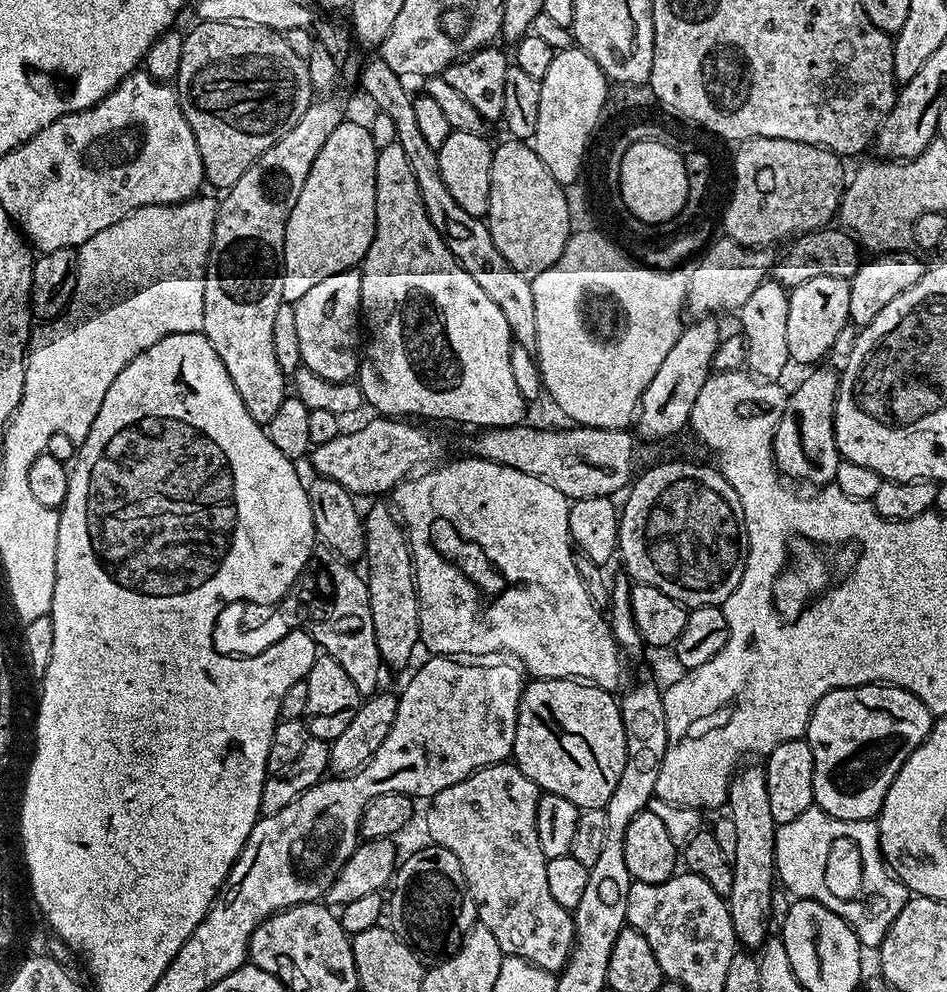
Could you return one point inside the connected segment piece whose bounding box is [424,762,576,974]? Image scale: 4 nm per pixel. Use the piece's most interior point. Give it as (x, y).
(489, 821)

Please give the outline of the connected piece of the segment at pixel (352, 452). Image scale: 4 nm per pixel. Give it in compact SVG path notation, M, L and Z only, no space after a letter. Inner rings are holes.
M404 418L376 419L380 420L372 420L369 424L354 429L353 432L341 431L340 436L333 438L331 442L315 445L310 452L310 461L312 460L314 470L312 472L317 477L333 479L334 482L338 482L339 486L344 486L346 491L351 492L354 497L361 498L361 496L376 496L379 492L391 493L396 485L409 479L417 470L423 469L425 466L435 465L445 459L443 442L434 433L419 428L416 425L419 423L409 422Z

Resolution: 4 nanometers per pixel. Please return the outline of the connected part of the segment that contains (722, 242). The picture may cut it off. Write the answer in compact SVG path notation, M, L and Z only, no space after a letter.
M727 238L719 239L714 241L713 244L711 241L703 249L702 255L695 261L697 264L693 268L690 268L688 272L688 303L686 308L687 311L696 312L692 314L720 314L716 312L739 313L740 307L746 302L746 298L750 298L750 294L754 294L754 290L758 290L760 283L771 273L774 256L768 253L771 251L767 247L747 248L746 245L739 244Z

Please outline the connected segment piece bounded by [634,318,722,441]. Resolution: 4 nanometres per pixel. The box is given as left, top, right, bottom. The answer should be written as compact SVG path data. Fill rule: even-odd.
M696 318L693 320L696 321L689 328L687 325L674 342L674 346L670 346L666 358L662 358L662 366L658 366L654 378L650 378L650 386L646 386L642 394L638 419L634 424L641 441L666 440L682 431L683 428L689 427L694 402L698 402L698 394L702 394L702 386L706 386L708 377L713 371L712 359L720 348L722 339L720 324L716 321L719 319Z

